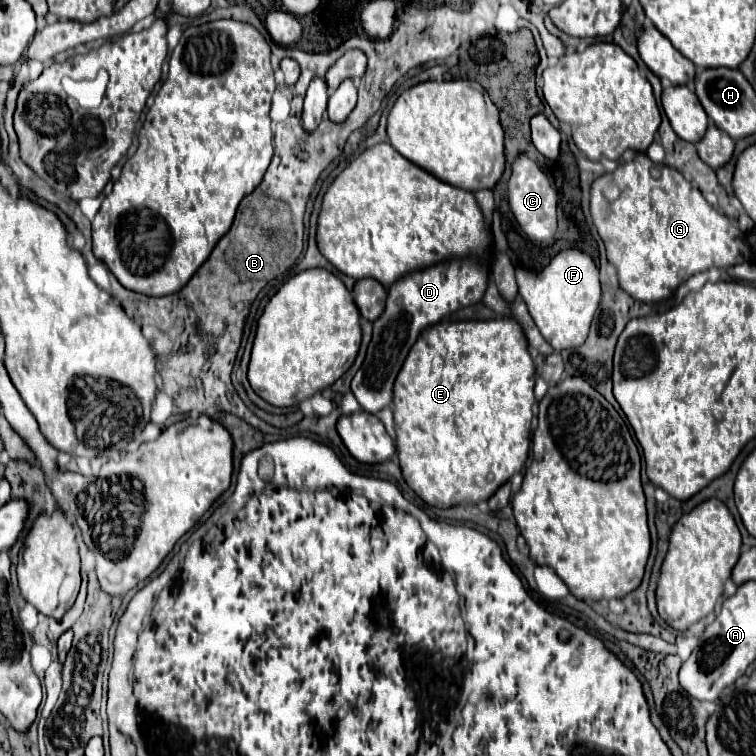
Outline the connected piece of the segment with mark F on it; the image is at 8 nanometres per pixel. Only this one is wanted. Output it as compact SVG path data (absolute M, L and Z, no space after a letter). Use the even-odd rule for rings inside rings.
M564 249L542 271L533 272L517 266L515 276L520 295L526 301L536 327L554 351L580 347L588 337L592 319L602 299L598 267L592 257L580 249Z

